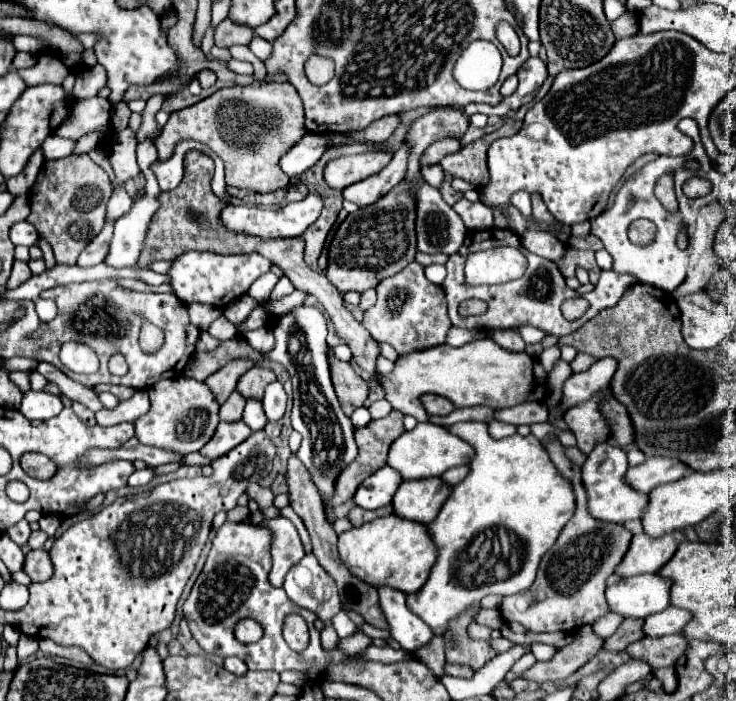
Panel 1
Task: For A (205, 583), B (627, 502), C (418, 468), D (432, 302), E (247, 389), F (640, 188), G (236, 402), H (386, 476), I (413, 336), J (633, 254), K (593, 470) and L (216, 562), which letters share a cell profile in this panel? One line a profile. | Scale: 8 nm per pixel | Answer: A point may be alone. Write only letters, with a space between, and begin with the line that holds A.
A L
B K
C
D I
E
F J
G
H

